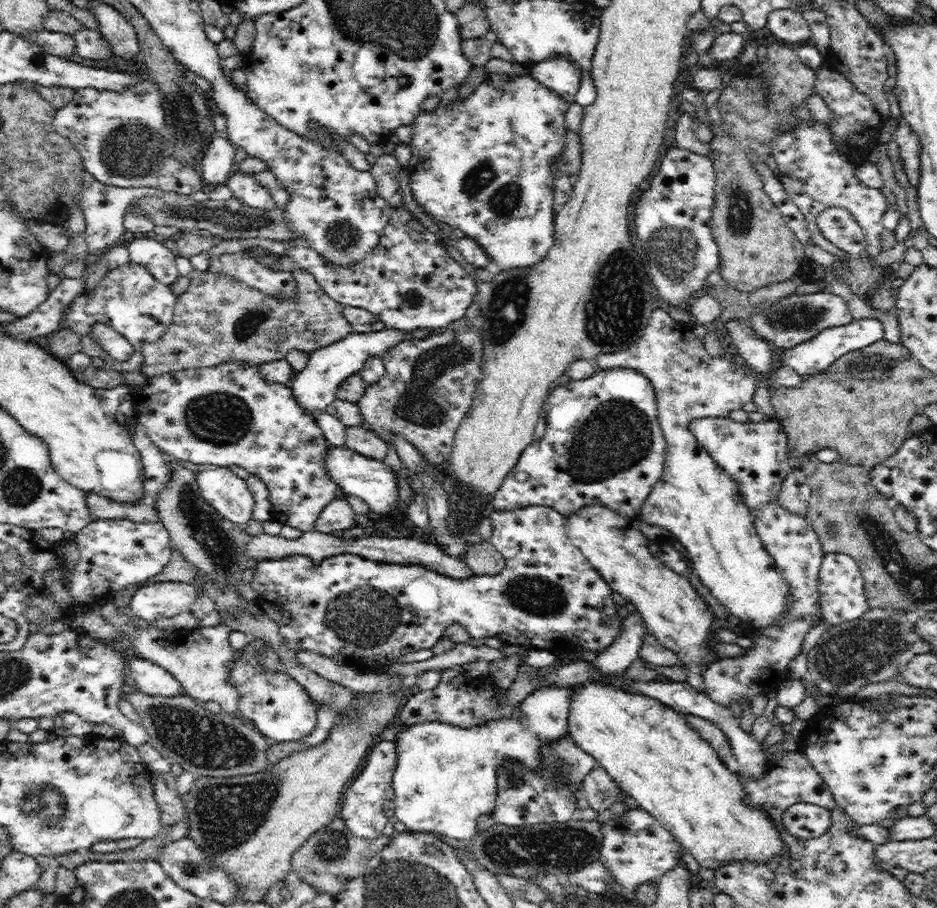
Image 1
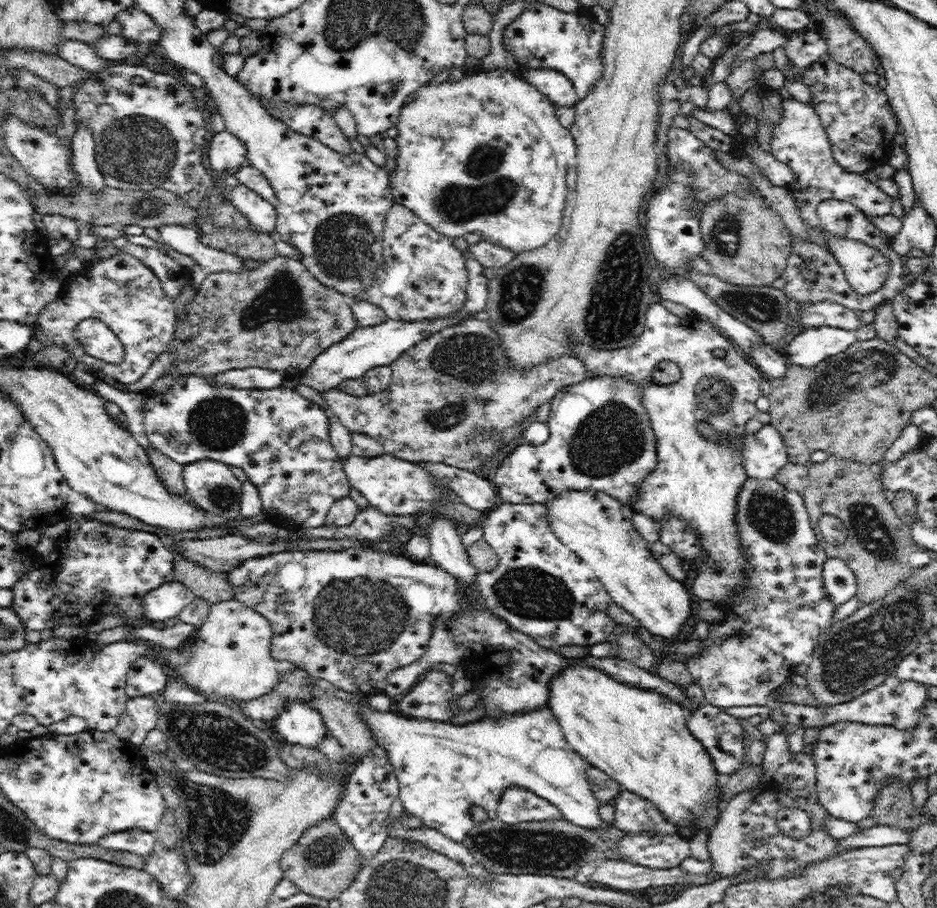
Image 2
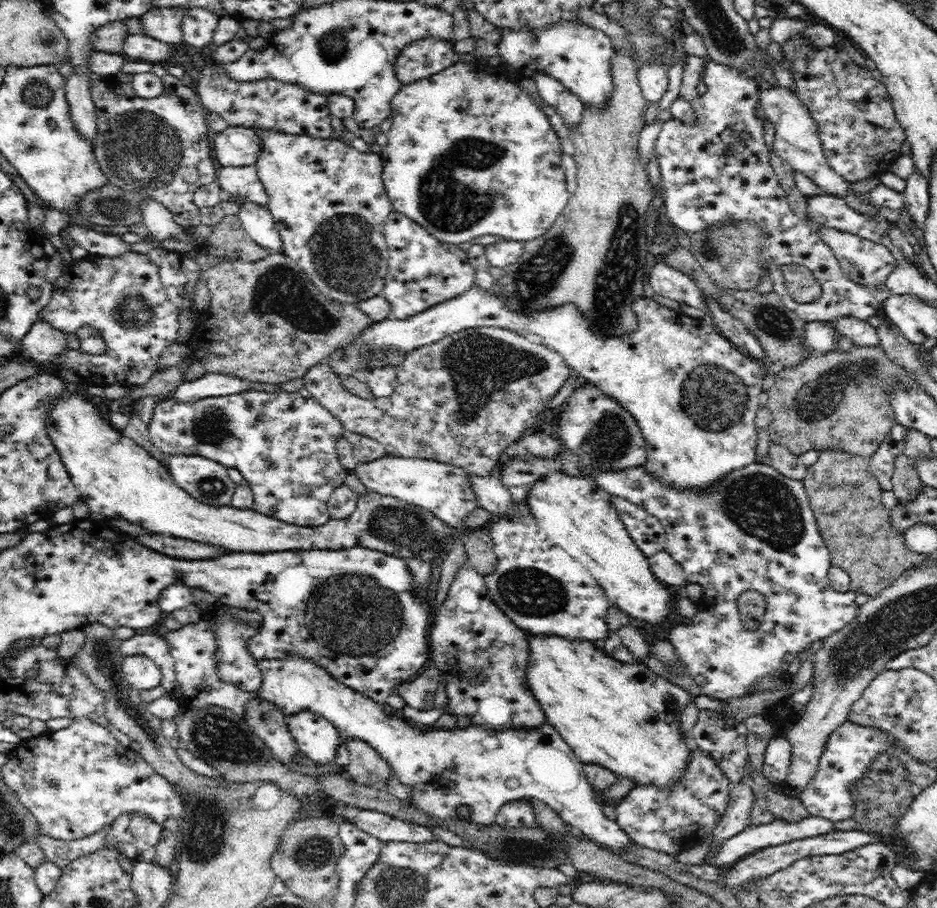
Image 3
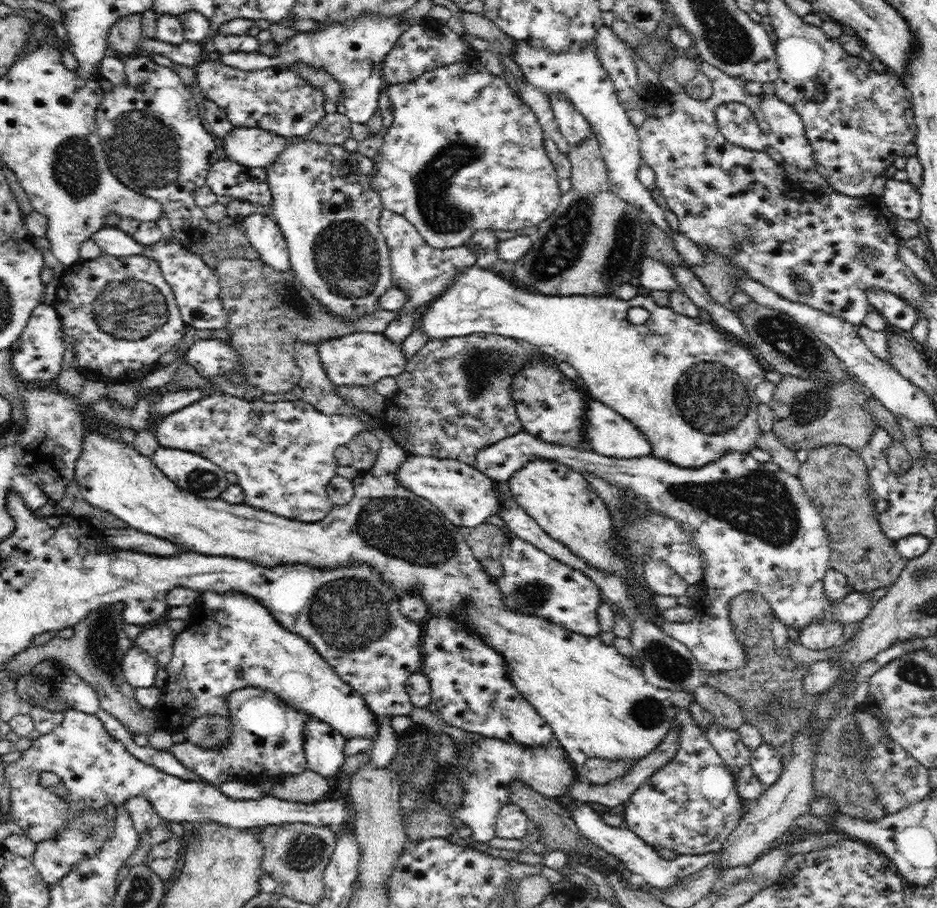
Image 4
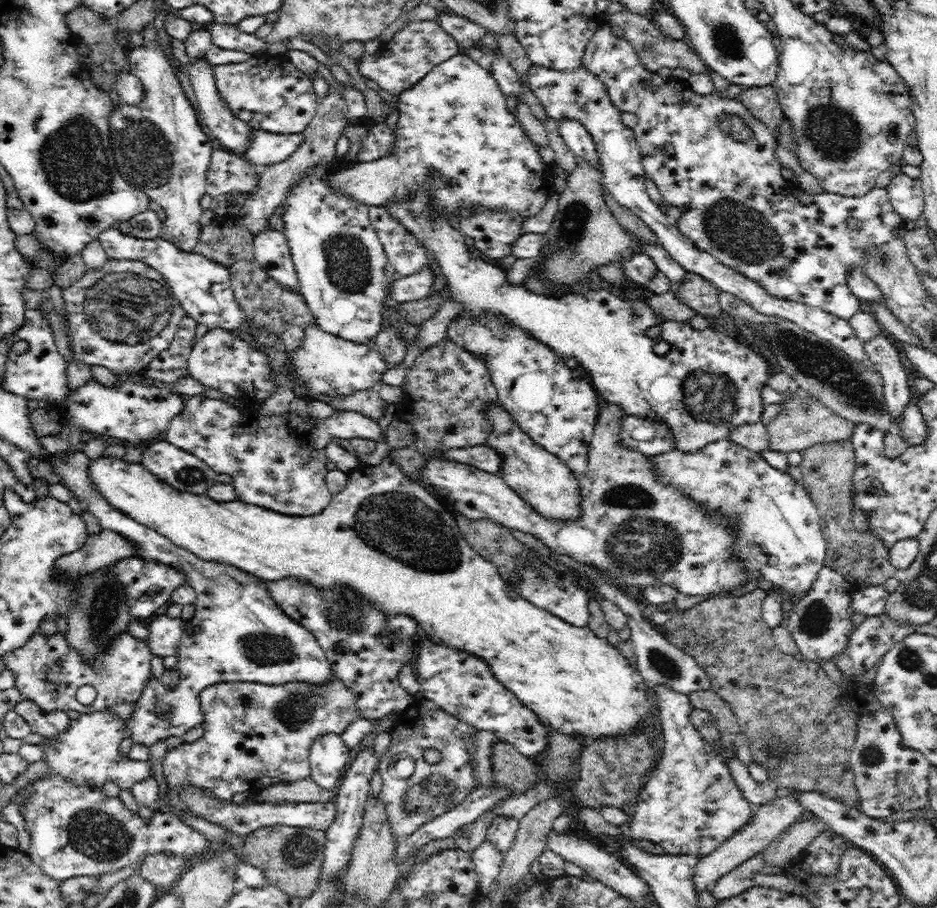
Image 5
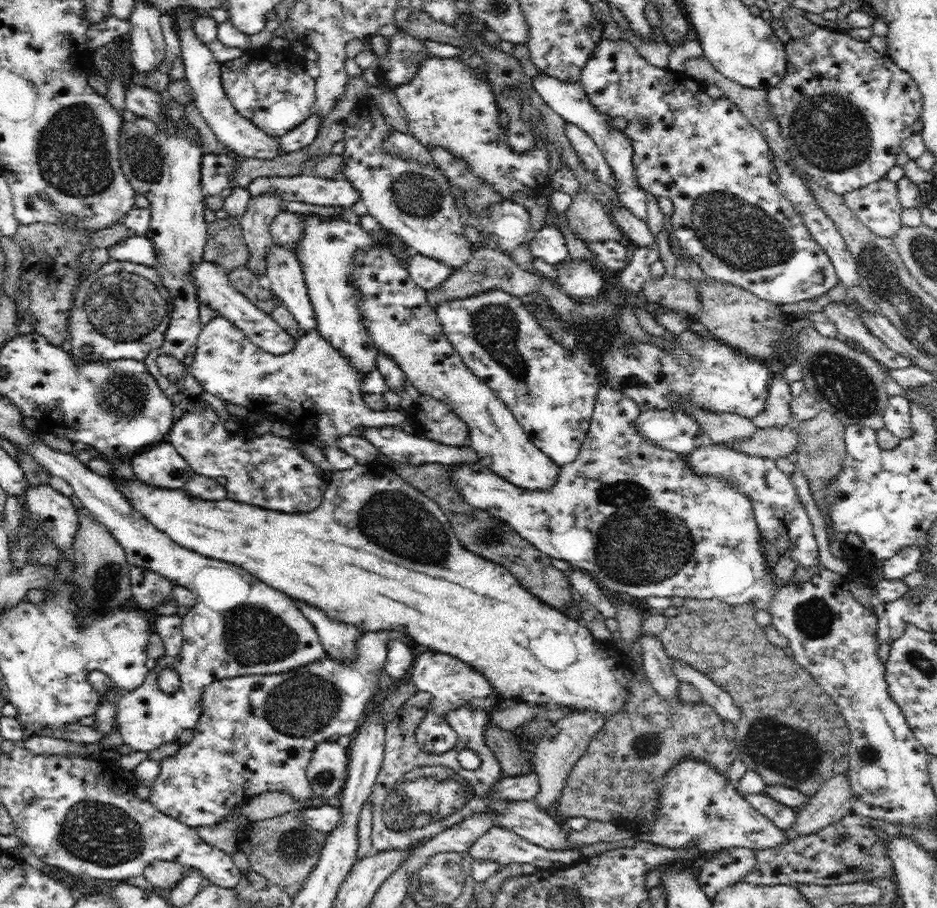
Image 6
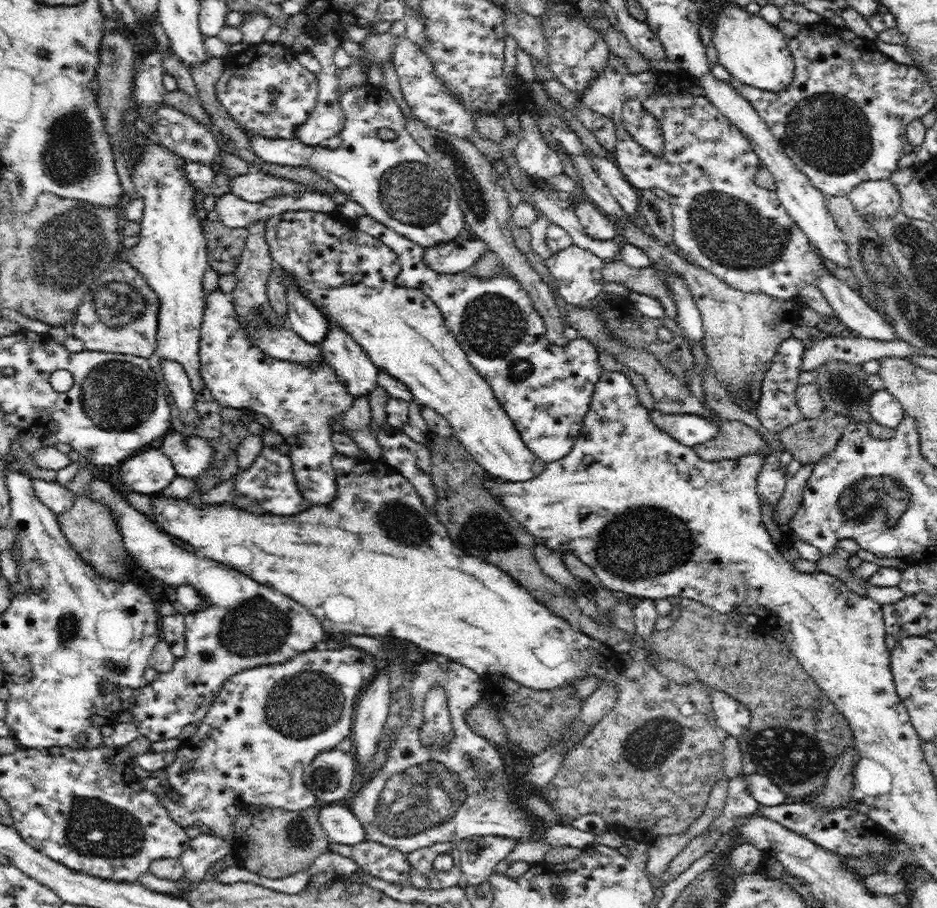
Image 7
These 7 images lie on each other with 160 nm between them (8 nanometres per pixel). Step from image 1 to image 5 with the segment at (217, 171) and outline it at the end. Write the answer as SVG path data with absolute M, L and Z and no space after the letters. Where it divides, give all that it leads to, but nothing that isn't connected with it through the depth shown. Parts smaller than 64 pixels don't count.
M253 129L248 146L241 156L260 168L279 164L290 158L289 156L302 144L302 139L302 132L300 134L276 134Z

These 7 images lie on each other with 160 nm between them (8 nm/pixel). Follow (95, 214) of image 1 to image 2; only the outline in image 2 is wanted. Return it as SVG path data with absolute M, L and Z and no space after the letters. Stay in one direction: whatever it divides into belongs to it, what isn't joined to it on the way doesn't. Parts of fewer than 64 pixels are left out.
M74 118L76 132L71 140L71 157L74 171L79 176L79 182L83 188L90 192L102 192L104 190L105 178L96 163L96 149L93 133L87 126Z

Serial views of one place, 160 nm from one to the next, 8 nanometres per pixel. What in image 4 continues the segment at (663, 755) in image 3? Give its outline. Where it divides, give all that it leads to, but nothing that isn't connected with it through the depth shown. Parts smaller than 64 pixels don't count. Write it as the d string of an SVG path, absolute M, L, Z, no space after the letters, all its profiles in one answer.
M379 429L374 434L380 440L381 450L376 456L374 466L366 471L360 469L357 477L352 480L355 492L352 501L346 507L334 506L330 514L318 522L286 520L282 516L262 512L246 504L228 504L220 497L212 500L189 494L164 475L149 456L140 454L136 448L120 439L110 440L96 430L84 434L84 444L76 461L74 479L79 484L83 499L89 505L117 516L143 533L172 541L180 547L178 552L192 550L203 555L234 556L242 560L252 560L262 566L310 564L322 568L338 568L366 562L374 570L378 570L382 580L392 586L400 596L418 590L428 605L428 614L434 616L454 613L466 629L480 635L489 646L504 655L512 684L549 724L558 742L572 759L578 778L584 778L580 772L588 758L637 761L648 756L672 729L676 712L695 706L694 693L650 684L642 675L642 669L634 666L630 658L618 653L614 646L604 644L600 635L587 637L539 616L518 614L510 610L504 604L495 579L482 568L459 527L445 518L444 513L438 511L430 501L416 497L414 492L397 483L397 470L409 454L398 447L396 440L386 430Z

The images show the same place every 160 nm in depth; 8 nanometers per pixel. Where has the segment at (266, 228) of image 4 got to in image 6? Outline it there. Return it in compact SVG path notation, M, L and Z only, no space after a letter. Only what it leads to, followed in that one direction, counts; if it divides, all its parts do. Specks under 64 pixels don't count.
M274 243L268 249L265 282L294 315L300 331L316 329L316 315L304 280L303 268L290 248Z

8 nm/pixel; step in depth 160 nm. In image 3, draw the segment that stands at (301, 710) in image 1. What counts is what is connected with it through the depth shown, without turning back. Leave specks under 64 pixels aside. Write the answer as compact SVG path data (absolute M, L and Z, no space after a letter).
M312 711L287 717L288 728L296 739L301 757L318 764L333 762L342 740L332 722Z

